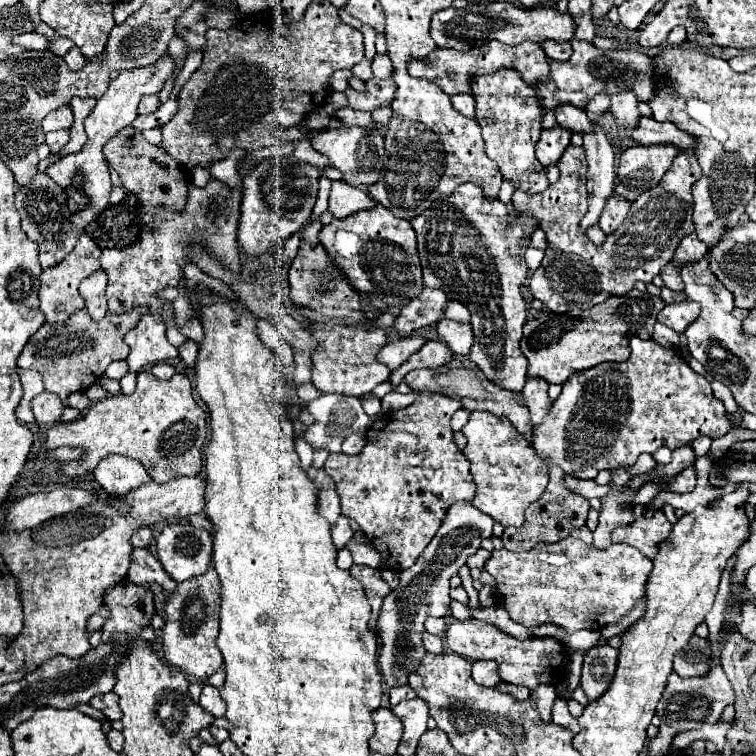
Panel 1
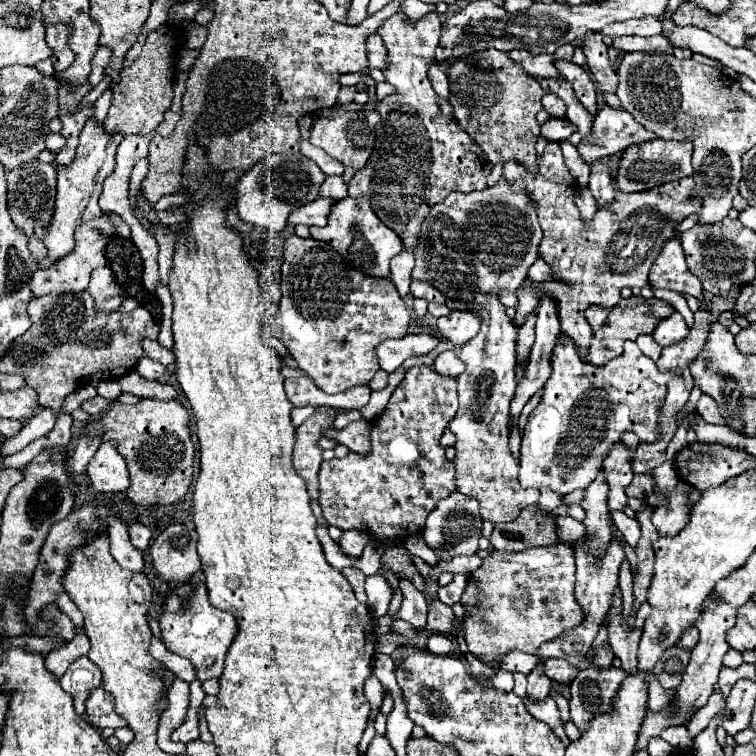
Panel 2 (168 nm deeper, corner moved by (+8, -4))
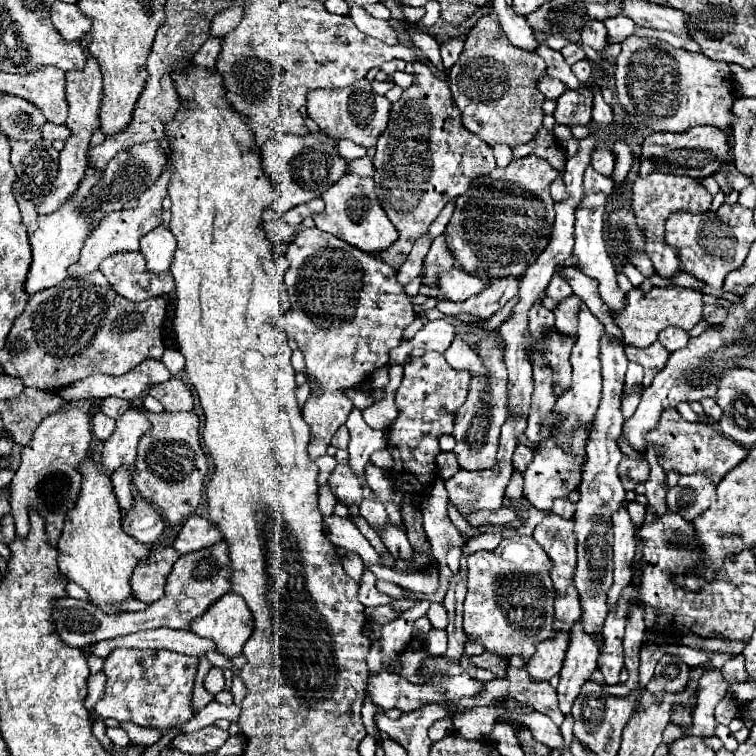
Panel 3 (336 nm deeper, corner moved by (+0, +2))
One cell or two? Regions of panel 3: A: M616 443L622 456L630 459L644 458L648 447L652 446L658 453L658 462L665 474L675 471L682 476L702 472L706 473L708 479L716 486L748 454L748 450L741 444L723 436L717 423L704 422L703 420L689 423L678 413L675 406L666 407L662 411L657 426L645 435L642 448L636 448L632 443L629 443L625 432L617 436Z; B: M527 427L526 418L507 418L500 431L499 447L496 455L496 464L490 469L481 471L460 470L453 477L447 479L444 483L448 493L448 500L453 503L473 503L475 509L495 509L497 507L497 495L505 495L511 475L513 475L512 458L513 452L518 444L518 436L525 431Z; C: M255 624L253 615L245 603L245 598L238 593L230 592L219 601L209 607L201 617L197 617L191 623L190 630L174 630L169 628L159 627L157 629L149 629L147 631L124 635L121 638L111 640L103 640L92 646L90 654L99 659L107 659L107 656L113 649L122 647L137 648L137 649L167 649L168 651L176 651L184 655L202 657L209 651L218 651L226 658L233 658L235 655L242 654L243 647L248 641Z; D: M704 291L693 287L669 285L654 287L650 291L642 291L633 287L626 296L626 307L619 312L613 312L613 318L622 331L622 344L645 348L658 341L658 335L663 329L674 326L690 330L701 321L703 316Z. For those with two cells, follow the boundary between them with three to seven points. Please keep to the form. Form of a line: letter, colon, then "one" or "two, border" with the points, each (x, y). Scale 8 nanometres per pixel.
A: one
B: one
C: two, border (189, 630), (192, 630), (197, 635), (210, 638), (215, 643), (217, 650)
D: one

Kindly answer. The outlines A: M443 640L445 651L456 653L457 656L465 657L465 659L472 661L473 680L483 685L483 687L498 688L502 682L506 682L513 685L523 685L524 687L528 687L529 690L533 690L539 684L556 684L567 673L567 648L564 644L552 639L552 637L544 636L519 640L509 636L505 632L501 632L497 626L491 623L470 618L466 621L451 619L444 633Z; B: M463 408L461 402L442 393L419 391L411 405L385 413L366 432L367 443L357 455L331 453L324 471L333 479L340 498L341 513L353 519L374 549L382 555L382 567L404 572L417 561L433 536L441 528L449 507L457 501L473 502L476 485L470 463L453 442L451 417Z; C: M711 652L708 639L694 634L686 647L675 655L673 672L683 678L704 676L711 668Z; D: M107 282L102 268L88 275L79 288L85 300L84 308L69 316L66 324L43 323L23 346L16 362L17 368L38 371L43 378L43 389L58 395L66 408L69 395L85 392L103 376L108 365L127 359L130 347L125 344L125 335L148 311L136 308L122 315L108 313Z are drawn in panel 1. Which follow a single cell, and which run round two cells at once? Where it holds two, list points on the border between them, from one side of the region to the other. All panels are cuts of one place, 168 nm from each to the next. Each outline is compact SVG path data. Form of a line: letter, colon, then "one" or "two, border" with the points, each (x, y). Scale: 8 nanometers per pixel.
A: two, border (472, 662), (478, 659), (493, 660), (503, 681)
B: one
C: one
D: two, border (84, 307), (95, 320), (99, 320), (108, 314)

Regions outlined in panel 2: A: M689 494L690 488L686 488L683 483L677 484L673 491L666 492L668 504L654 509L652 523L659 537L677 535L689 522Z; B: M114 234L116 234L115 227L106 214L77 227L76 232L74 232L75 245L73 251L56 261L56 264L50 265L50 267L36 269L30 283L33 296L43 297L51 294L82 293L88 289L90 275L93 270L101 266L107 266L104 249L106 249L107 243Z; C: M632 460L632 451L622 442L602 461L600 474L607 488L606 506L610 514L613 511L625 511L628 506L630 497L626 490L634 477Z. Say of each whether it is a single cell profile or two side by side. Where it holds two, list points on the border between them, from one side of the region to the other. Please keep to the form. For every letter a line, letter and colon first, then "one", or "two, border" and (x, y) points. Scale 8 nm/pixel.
A: one
B: one
C: one

